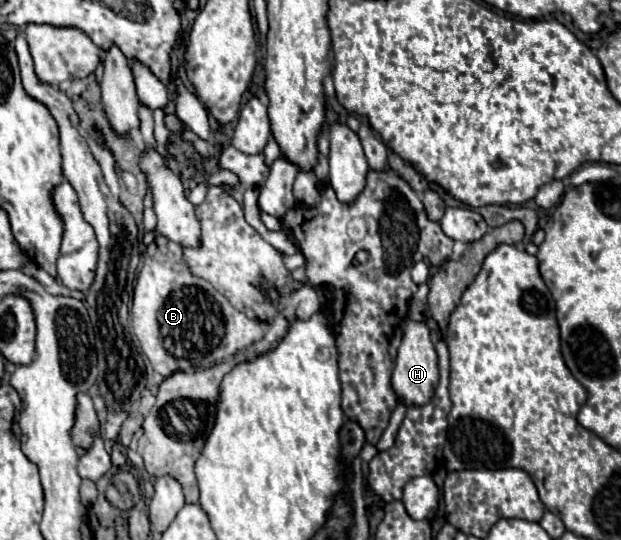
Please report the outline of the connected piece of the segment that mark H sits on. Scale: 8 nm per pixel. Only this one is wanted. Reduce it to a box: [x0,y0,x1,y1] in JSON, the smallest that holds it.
[392,320,440,406]

